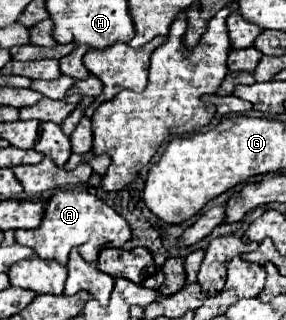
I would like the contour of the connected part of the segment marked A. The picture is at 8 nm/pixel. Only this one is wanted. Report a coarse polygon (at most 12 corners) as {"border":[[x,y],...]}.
{"border":[[58,189],[40,227],[16,243],[66,265],[130,241],[128,223],[94,195]]}

